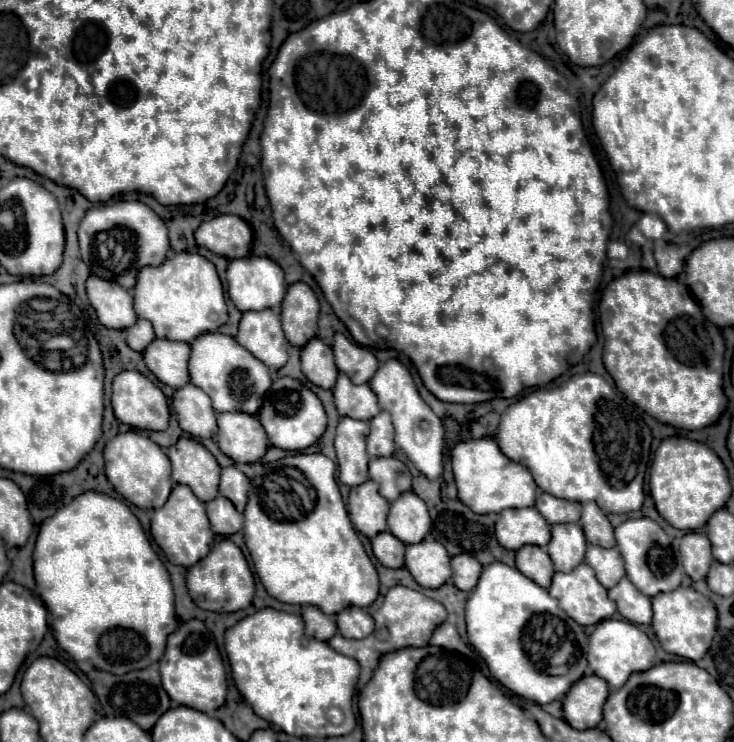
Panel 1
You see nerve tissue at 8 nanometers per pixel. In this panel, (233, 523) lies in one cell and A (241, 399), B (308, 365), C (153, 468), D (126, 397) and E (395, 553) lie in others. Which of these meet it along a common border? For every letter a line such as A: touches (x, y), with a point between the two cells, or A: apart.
A: apart
B: apart
C: apart
D: apart
E: apart

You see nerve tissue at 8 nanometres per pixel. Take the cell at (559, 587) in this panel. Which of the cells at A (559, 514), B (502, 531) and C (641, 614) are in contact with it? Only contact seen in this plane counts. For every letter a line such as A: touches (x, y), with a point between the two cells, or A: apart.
A: apart
B: apart
C: touches (612, 599)

